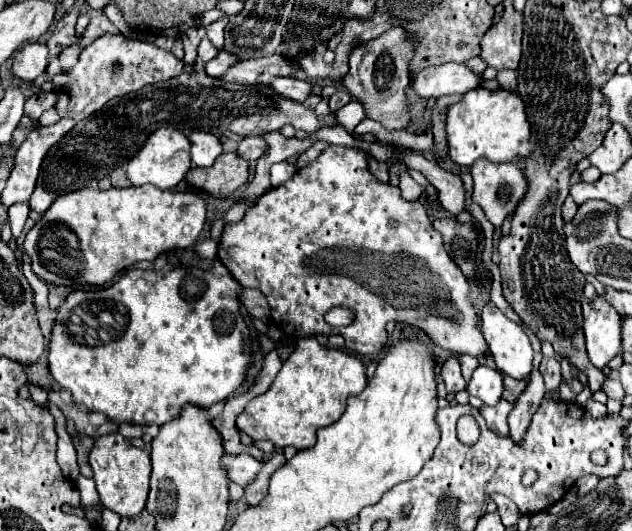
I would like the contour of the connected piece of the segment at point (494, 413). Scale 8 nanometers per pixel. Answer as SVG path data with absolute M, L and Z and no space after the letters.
M500 400L500 404L496 404L496 406L486 406L486 404L482 404L480 406L480 412L482 412L482 416L486 418L486 424L488 424L488 428L492 430L492 432L496 432L498 436L508 436L508 412L512 410L512 402L508 402L508 400Z

